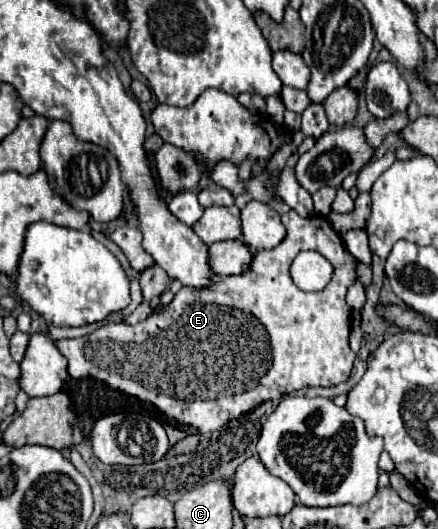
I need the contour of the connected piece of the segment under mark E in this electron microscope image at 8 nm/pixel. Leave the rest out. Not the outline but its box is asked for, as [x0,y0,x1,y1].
[58,210,356,432]

